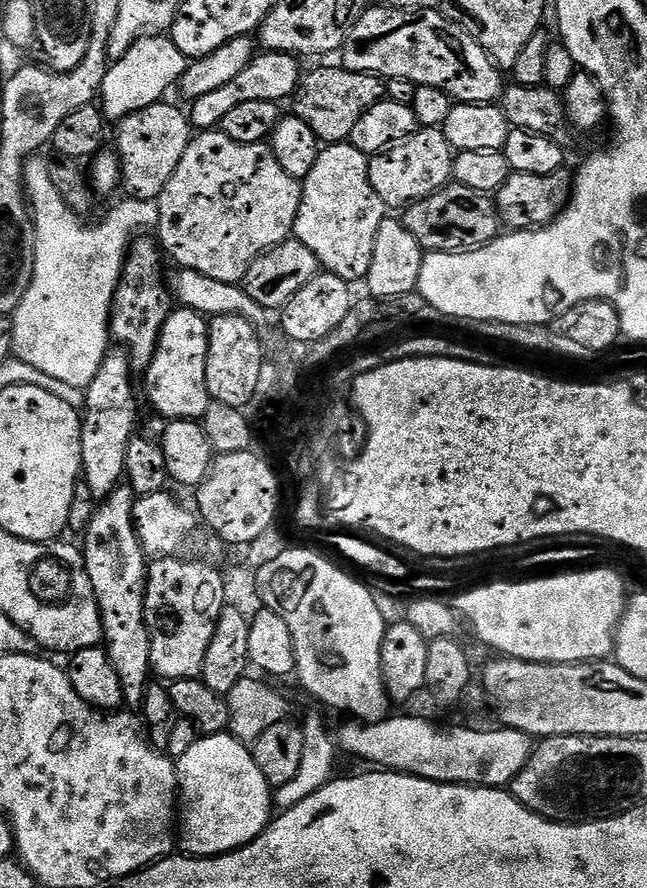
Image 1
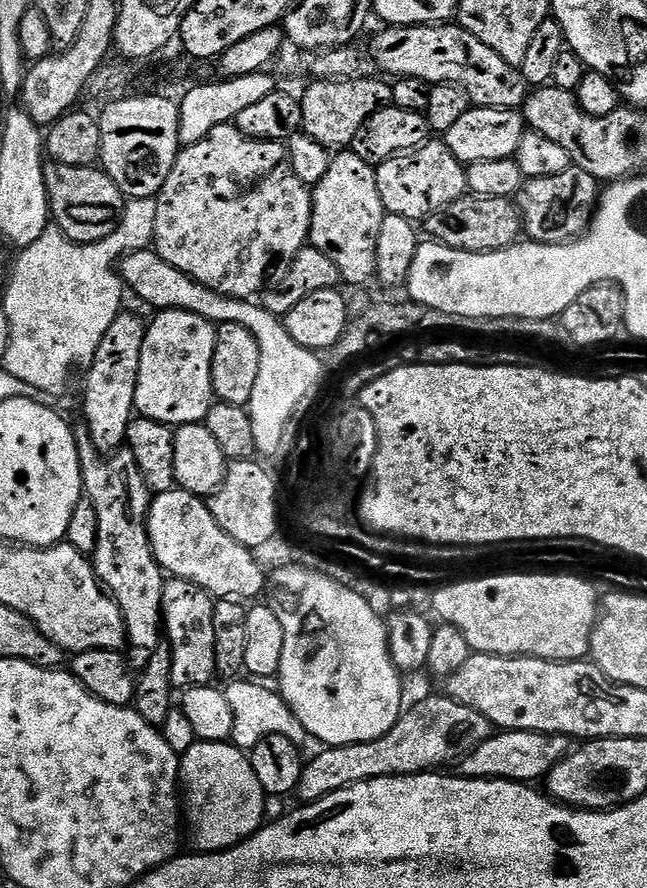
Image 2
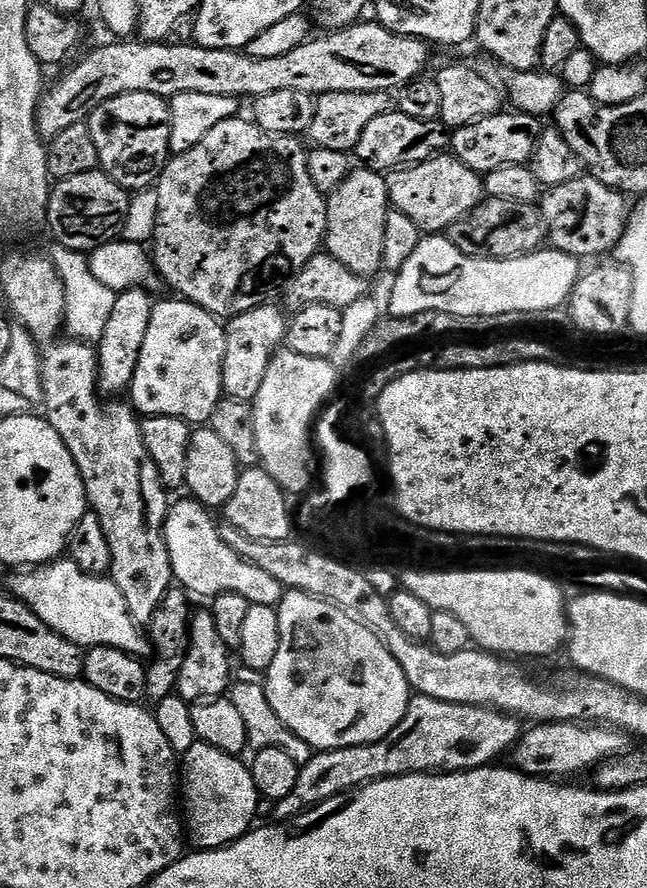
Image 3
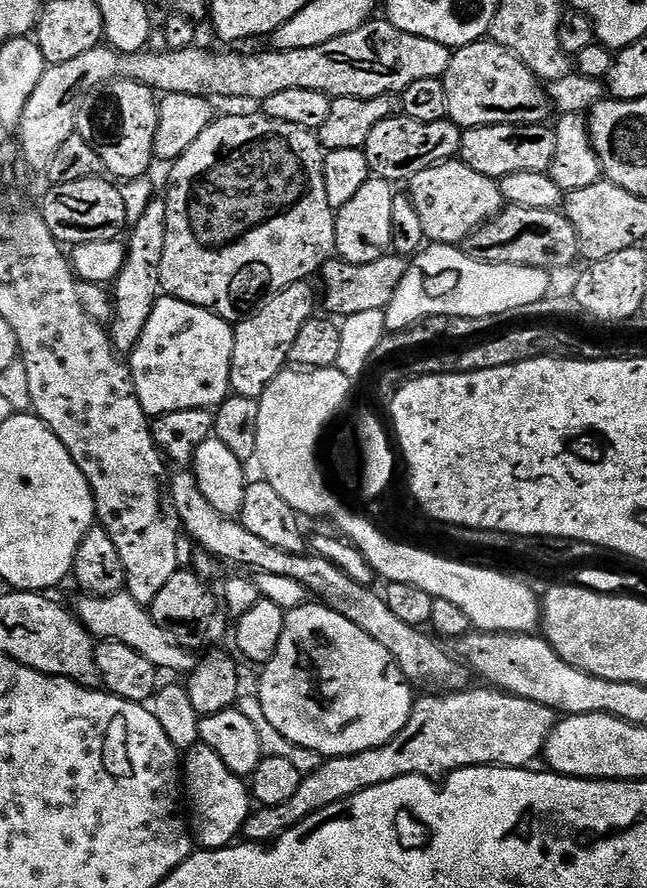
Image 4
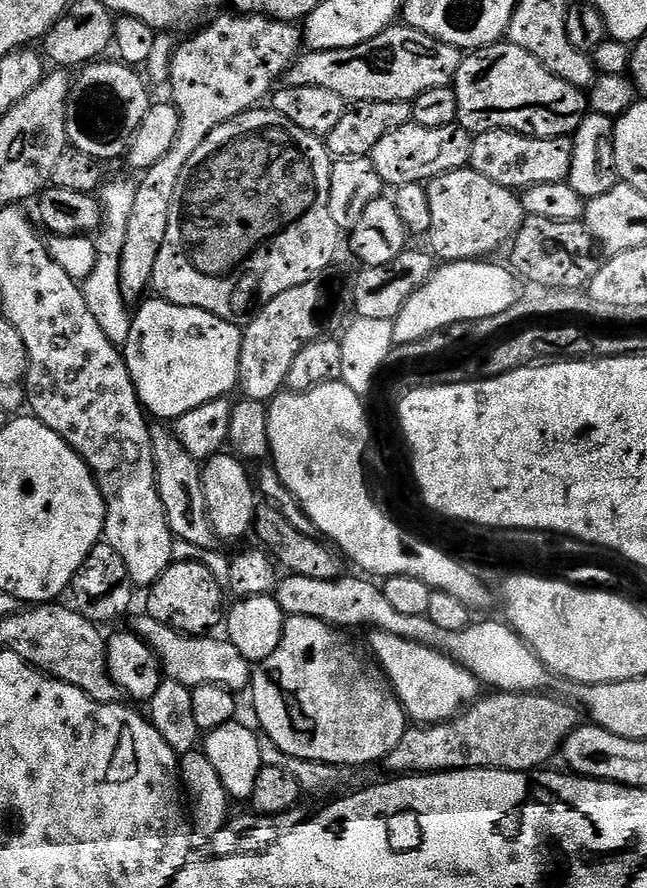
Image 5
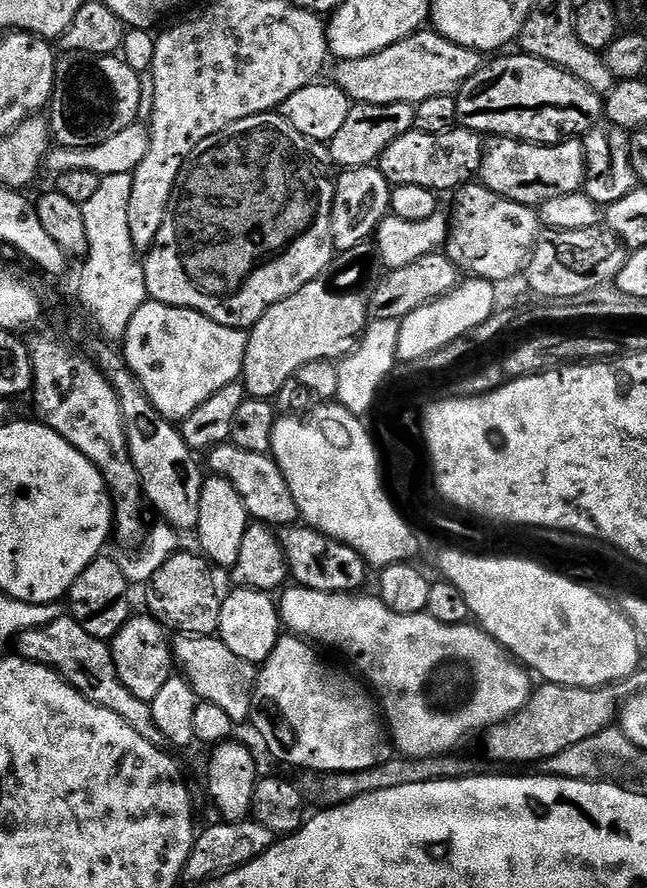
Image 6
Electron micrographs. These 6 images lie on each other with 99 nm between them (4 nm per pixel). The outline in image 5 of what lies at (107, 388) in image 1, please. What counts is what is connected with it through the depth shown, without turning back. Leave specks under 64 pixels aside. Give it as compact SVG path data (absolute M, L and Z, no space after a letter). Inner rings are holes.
M221 14L208 25L189 35L176 48L168 64L168 84L172 87L171 103L176 105L180 115L180 129L174 138L174 146L163 158L158 158L139 178L134 206L131 207L130 222L127 223L125 245L122 248L120 280L122 298L127 302L140 302L152 286L154 262L158 262L158 250L166 242L166 226L170 226L170 206L174 202L174 190L190 154L206 142L206 138L218 126L238 118L244 112L253 111L259 100L267 101L270 93L281 83L282 77L302 52L302 32L295 23L275 20L272 16L245 16L243 14Z

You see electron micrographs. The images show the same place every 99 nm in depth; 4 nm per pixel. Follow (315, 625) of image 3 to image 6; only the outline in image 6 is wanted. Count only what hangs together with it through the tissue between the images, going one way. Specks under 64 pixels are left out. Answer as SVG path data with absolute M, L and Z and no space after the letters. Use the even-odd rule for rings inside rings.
M284 634L274 646L270 658L266 658L264 663L259 665L256 686L252 689L250 720L251 723L256 723L256 732L264 739L269 754L280 756L284 764L309 768L309 773L312 774L361 772L383 764L389 759L390 748L386 743L386 724L377 701L369 695L359 679L351 680L346 673L327 668L316 657L315 651L317 652L317 649L309 641L299 636Z

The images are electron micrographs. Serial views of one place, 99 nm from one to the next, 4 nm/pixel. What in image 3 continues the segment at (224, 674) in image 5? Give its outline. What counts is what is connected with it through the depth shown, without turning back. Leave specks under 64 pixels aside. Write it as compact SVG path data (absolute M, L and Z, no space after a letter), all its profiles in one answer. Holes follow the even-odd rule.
M67 558L54 560L50 564L42 564L13 576L16 577L12 580L11 595L30 606L30 610L34 610L34 614L38 614L38 618L42 618L42 622L50 626L50 630L62 634L62 638L74 642L79 648L87 650L98 646L110 646L131 656L144 658L149 655L150 641L147 635L142 631L141 625L137 624L134 618L130 618L130 610L126 610L126 598L122 598L122 590L118 590L118 586L114 586L114 582L108 576L86 574L78 570L73 560Z

